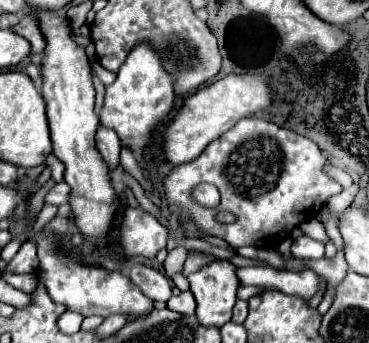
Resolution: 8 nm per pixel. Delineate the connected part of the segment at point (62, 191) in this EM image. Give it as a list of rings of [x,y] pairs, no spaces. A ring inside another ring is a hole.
[[[57,183],[45,197],[47,203],[55,203],[58,207],[58,215],[73,219],[73,214],[69,204],[69,197],[71,193],[71,187],[65,185],[65,183]]]

